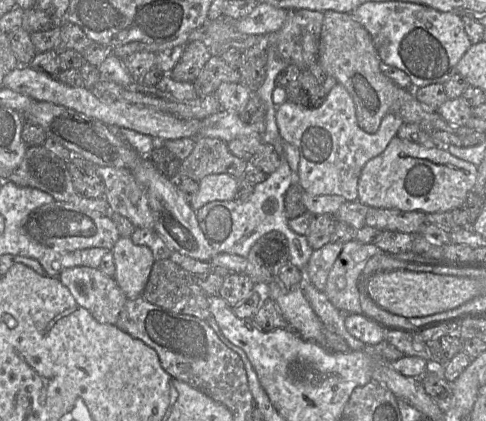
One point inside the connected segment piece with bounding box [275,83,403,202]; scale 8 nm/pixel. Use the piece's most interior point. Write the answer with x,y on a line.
333,149

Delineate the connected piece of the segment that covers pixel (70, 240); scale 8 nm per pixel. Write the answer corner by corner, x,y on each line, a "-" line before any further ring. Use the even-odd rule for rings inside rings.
58,201
32,211
26,223
26,231
35,242
59,252
73,252
88,248
105,248
112,251
121,237
117,227
108,216

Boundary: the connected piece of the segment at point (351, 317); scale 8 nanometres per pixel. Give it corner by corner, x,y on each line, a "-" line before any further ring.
345,313
344,323
347,331
356,339
362,341
366,347
380,347
386,342
386,331
389,330
382,322
360,314

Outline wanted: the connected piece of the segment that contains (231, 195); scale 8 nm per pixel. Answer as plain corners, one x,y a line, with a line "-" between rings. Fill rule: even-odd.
228,174
205,176
198,184
198,192
190,203
195,211
212,201
234,200
238,190
237,179

